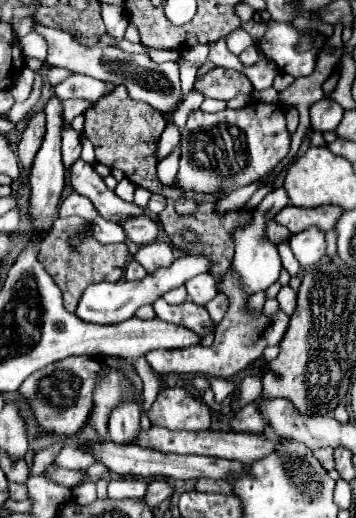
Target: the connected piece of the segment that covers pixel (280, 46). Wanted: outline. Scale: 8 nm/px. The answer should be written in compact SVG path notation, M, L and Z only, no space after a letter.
M270 20L266 36L260 40L260 50L264 52L264 56L268 60L276 62L276 66L282 72L286 72L294 78L310 76L314 72L316 54L318 54L318 50L298 54L294 50L298 38L300 38L300 32L294 30L290 24Z

